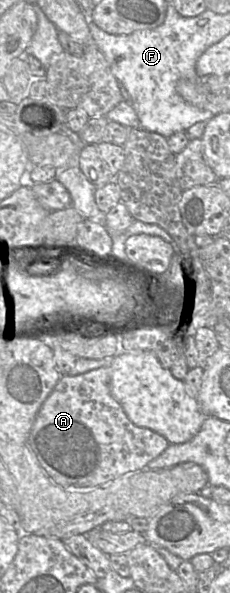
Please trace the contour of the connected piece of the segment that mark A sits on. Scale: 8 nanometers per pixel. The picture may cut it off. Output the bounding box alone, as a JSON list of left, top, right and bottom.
[28,367,169,489]

